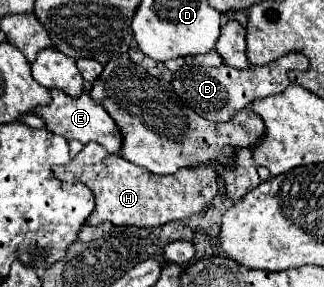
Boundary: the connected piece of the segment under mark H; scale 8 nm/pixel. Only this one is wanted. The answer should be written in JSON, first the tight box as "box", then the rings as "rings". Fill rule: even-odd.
{"box":[66,142,218,228],"rings":[[[88,142],[66,168],[76,182],[86,184],[96,196],[96,210],[88,218],[90,226],[98,226],[108,220],[114,226],[154,228],[202,212],[218,194],[218,174],[212,166],[182,168],[176,174],[160,176],[134,166],[120,154],[106,152],[106,148],[96,142]]]}

